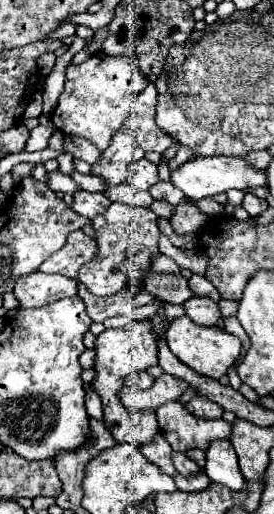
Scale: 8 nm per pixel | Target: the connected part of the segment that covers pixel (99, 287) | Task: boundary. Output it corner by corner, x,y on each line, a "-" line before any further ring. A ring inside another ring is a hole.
113,202
105,210
105,214
91,220
91,226
95,230
97,258
81,266
77,280
83,282
91,294
101,294
101,296
117,294
117,290
127,286
131,280
133,284
139,284
141,278
151,270
153,258
159,254
157,216
149,212
149,208
131,208
127,204
-
127,250
135,250
135,254
125,262

